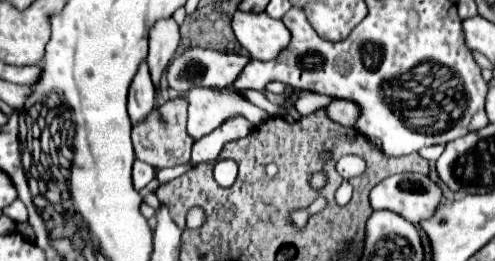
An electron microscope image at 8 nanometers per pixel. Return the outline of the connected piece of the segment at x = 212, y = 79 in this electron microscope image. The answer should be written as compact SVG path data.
M188 47L180 55L176 55L168 69L166 69L166 79L168 87L178 91L180 95L186 95L192 87L214 87L214 89L224 89L234 83L234 79L240 75L244 65L248 63L248 57L236 55L236 53L220 53L214 49L202 49L202 47Z

